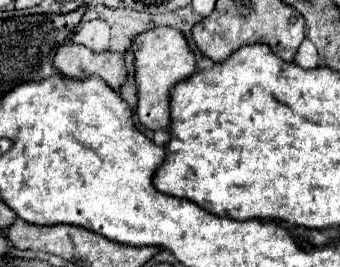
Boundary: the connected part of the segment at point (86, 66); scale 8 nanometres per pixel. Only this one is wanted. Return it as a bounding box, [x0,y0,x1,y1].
[54,42,128,92]

